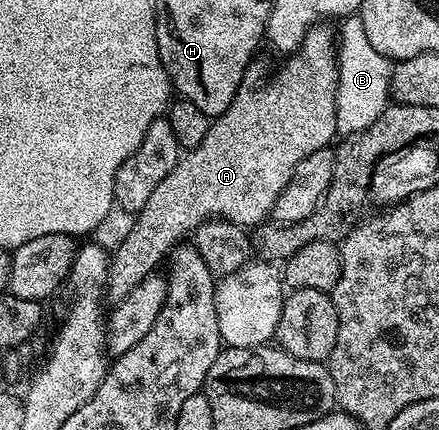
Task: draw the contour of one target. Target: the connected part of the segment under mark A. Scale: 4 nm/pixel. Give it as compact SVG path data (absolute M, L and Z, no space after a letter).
M313 30L306 34L299 48L287 57L288 60L261 88L255 88L251 82L240 85L236 91L234 102L228 109L212 120L210 130L206 130L206 138L198 142L194 149L185 151L180 160L158 182L154 194L142 210L135 213L132 229L120 240L120 245L110 252L108 261L108 286L106 296L115 302L126 298L138 282L153 275L160 264L160 259L167 257L181 243L183 236L191 237L198 226L207 220L225 220L231 224L260 226L272 215L274 202L290 182L294 175L294 166L306 158L306 154L314 154L314 150L329 147L337 139L336 130L336 88L339 84L337 68L337 41L328 32Z

